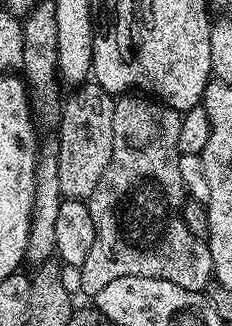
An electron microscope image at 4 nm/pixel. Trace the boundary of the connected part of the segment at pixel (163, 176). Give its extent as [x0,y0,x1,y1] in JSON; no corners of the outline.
[81,95,212,295]

